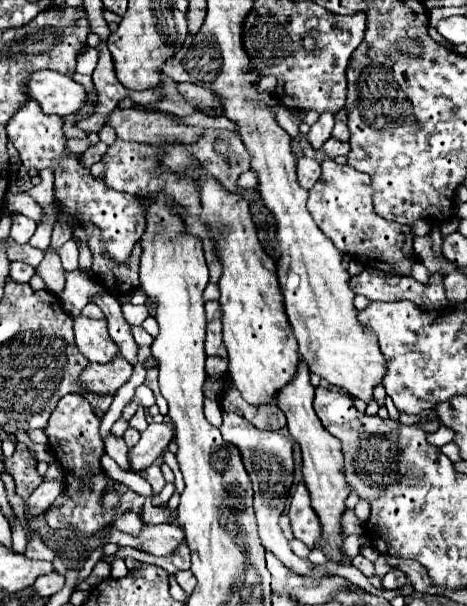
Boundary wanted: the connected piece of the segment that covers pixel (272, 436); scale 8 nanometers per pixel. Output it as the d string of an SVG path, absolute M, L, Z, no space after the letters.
M223 411L223 425L219 427L223 439L227 443L233 443L243 459L243 465L249 473L249 479L253 483L253 505L255 505L255 517L259 523L259 537L263 541L263 547L269 549L277 559L281 559L285 563L285 567L289 567L291 571L299 573L299 575L309 575L315 579L327 577L327 573L321 573L317 569L311 567L311 563L307 559L299 559L291 549L287 539L281 533L279 527L279 517L285 509L285 501L289 497L289 489L293 485L293 443L289 437L279 435L275 431L261 431L255 425L251 425L243 415L231 413L231 411Z

